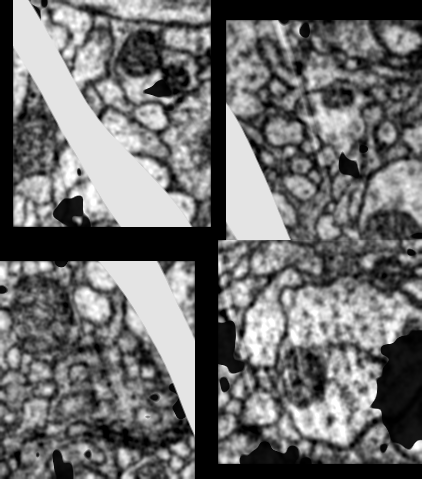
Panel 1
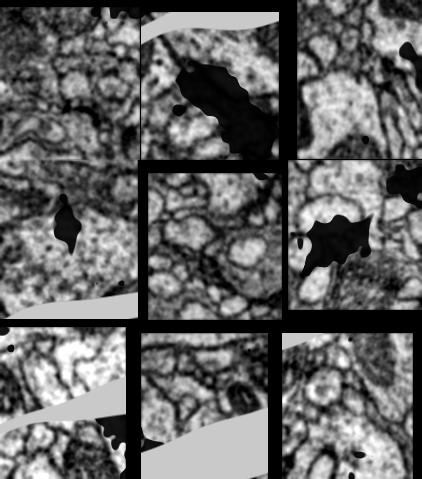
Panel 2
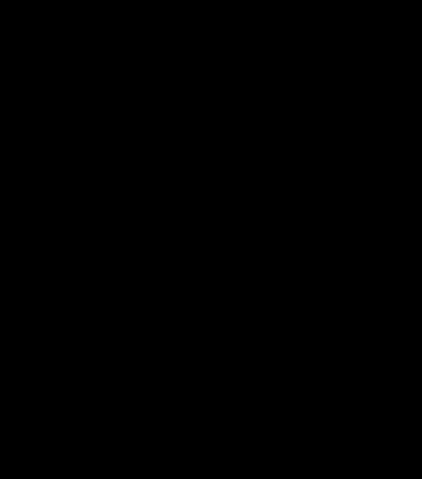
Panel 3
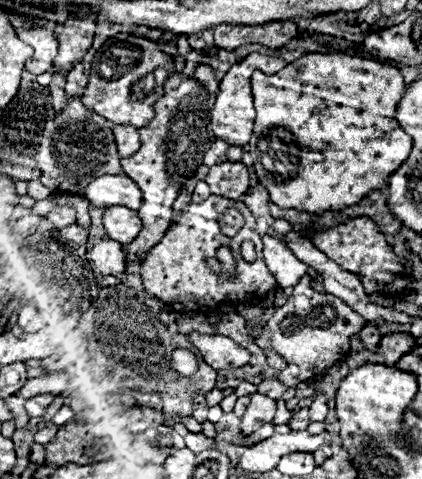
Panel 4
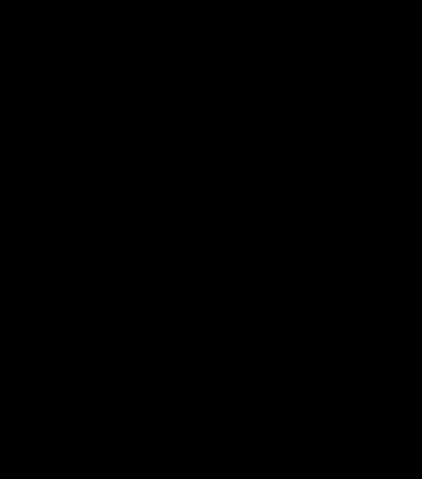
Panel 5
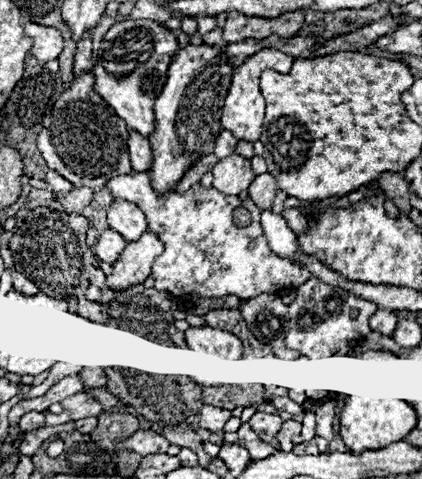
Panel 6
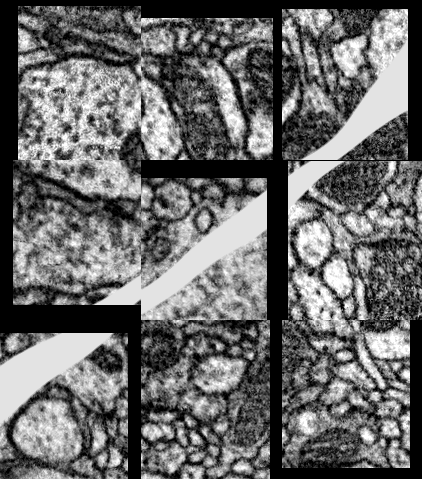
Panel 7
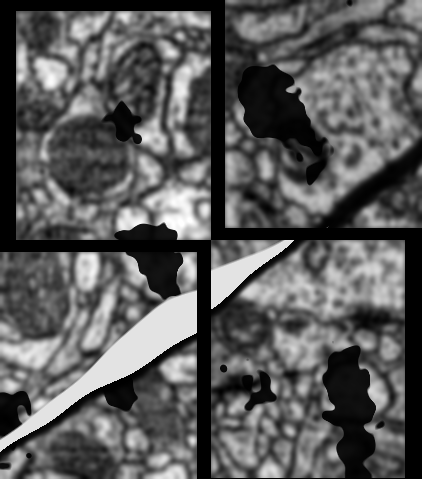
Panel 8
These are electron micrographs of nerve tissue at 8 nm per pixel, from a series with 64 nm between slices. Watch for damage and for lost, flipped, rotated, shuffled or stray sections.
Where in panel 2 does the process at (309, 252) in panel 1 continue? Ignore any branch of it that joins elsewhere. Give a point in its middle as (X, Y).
(127, 188)

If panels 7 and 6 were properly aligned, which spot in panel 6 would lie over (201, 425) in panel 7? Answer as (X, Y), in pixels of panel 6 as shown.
(222, 415)

